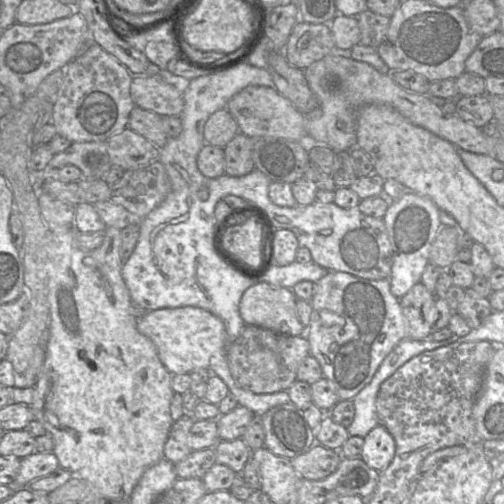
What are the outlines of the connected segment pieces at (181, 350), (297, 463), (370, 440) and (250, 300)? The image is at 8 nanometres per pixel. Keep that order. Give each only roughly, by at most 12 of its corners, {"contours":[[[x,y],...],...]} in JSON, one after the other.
{"contours":[[[200,307],[150,310],[137,329],[172,375],[209,368],[223,321]],[[315,443],[291,459],[301,479],[322,480],[336,471],[338,450]],[[377,425],[364,437],[360,459],[381,472],[393,460],[396,444]],[[260,282],[244,292],[246,325],[305,335],[290,288]]]}

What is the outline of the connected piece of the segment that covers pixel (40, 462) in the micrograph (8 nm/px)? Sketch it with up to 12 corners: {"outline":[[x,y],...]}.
{"outline":[[34,452],[21,459],[8,486],[14,490],[51,474],[54,453]]}

